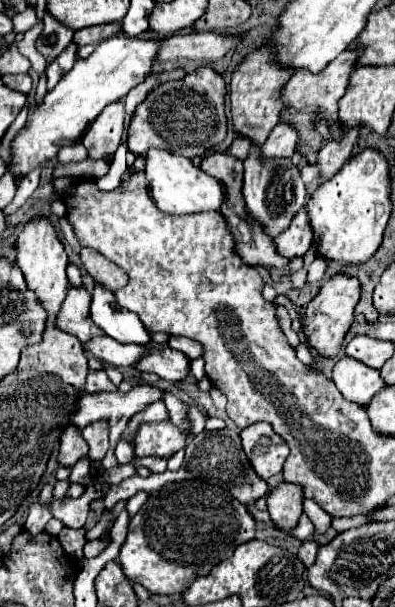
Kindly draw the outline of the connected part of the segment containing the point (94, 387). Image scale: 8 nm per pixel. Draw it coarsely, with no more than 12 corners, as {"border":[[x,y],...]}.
{"border":[[90,370],[86,392],[110,392],[116,386],[104,370]]}

